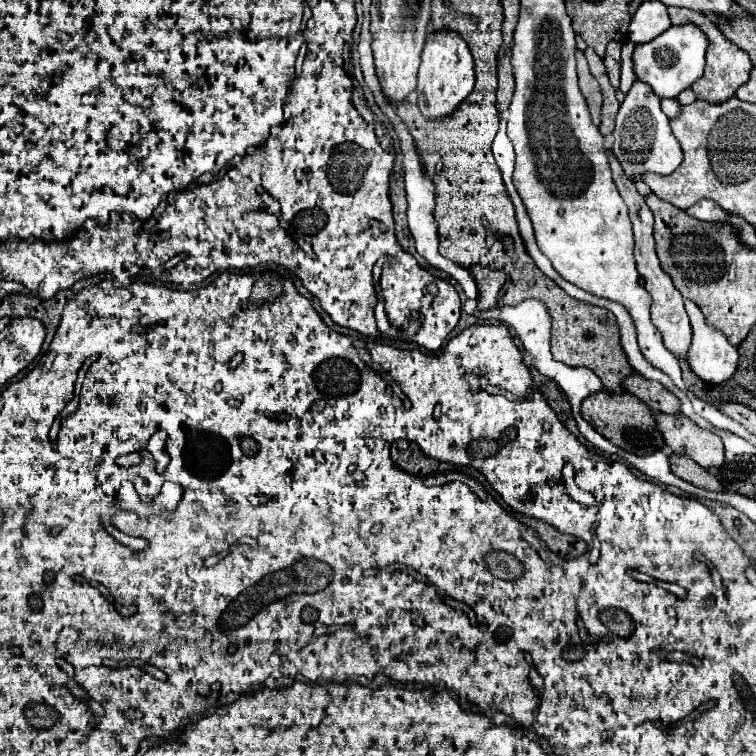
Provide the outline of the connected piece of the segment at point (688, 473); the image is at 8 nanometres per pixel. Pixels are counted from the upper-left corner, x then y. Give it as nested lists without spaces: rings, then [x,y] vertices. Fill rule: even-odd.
[[[673,453],[673,455],[669,457],[669,463],[671,463],[671,471],[673,471],[677,477],[685,479],[687,483],[693,483],[693,485],[703,487],[703,489],[709,489],[709,491],[721,491],[721,489],[723,489],[721,483],[719,483],[709,471],[705,471],[703,467],[699,467],[699,465],[697,465],[693,459],[689,459],[689,457],[681,457],[681,455]]]

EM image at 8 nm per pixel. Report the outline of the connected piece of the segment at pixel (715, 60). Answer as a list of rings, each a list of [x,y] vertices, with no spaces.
[[[668,7],[668,11],[673,25],[694,23],[705,33],[705,37],[709,41],[707,55],[705,55],[705,59],[707,59],[705,75],[701,79],[697,79],[697,83],[693,83],[693,87],[691,87],[697,93],[697,99],[703,99],[709,103],[721,103],[721,101],[733,97],[735,91],[741,87],[741,83],[745,83],[749,79],[749,71],[753,69],[749,55],[743,49],[739,49],[735,43],[725,39],[723,33],[717,29],[717,25],[709,21],[702,13],[679,7]]]

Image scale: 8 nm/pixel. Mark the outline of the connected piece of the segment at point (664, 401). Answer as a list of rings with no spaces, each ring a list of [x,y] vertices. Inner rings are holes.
[[[635,373],[631,377],[627,377],[621,387],[627,393],[633,393],[635,397],[639,397],[643,403],[647,403],[651,407],[651,411],[655,413],[679,413],[679,399],[669,393],[661,383],[657,381],[649,381],[643,375]]]

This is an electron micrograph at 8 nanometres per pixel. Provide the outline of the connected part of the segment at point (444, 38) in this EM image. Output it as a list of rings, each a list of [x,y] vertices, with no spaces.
[[[439,29],[433,31],[425,47],[421,51],[421,65],[419,65],[419,79],[417,79],[417,93],[419,93],[419,109],[429,119],[439,119],[451,115],[459,103],[473,91],[475,85],[475,71],[473,71],[473,57],[465,43],[465,39],[451,31]]]

